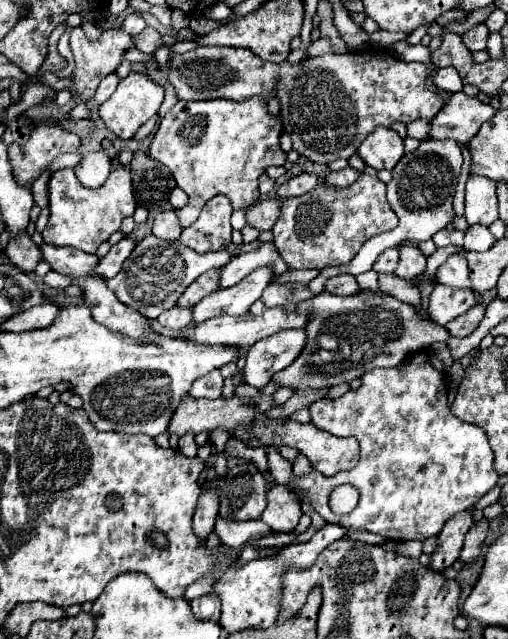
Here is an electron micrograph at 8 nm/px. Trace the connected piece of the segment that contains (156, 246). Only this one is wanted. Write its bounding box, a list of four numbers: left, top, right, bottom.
[108,236,232,318]

